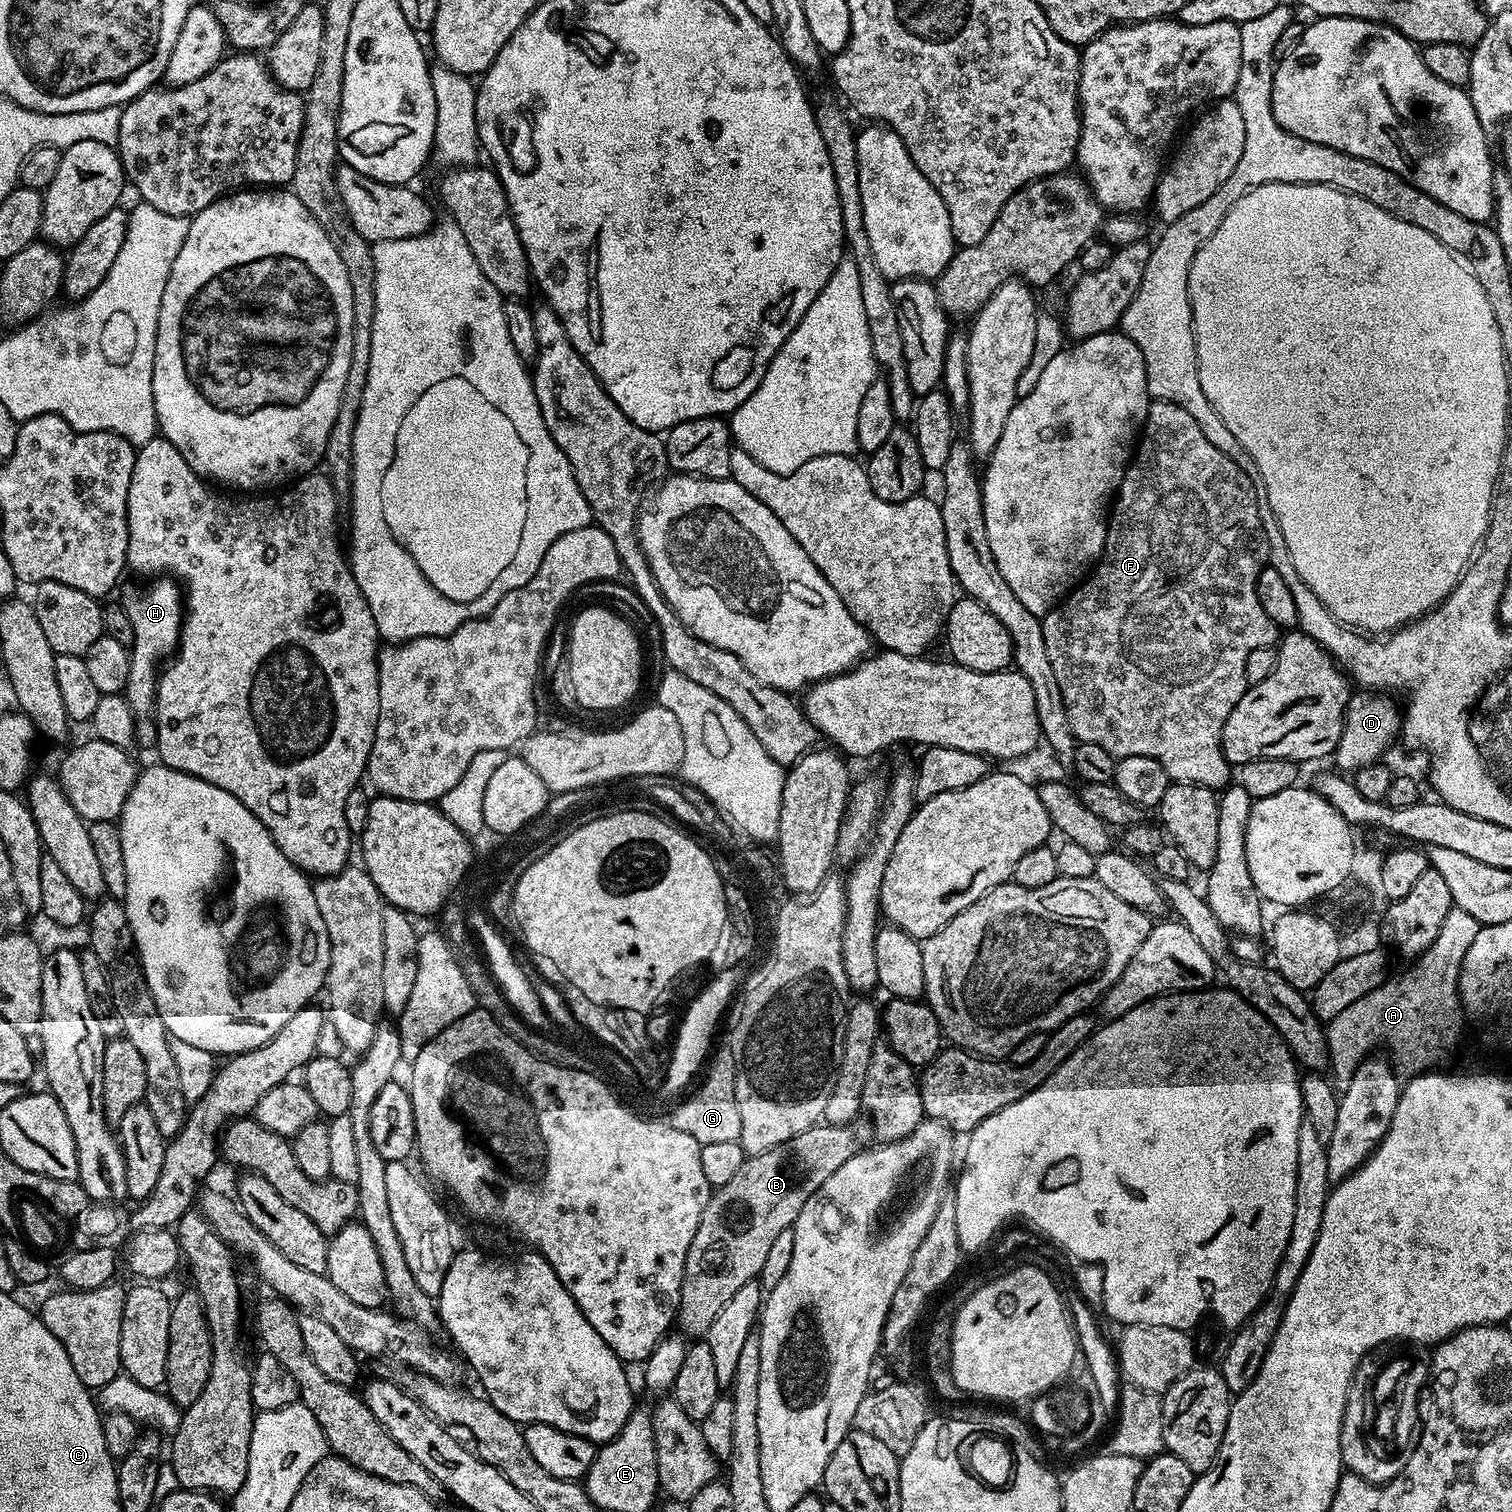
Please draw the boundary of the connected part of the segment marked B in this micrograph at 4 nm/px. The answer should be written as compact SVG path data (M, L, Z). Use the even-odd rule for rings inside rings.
M821 1122L802 1134L794 1134L794 1138L774 1146L774 1150L745 1158L734 1178L730 1178L726 1186L713 1191L706 1210L702 1210L700 1215L698 1234L694 1234L694 1242L690 1242L690 1250L686 1250L686 1270L682 1278L680 1306L676 1310L678 1328L680 1324L679 1331L685 1337L707 1337L710 1322L714 1322L718 1310L722 1310L722 1306L726 1306L731 1296L742 1290L746 1282L759 1277L774 1238L789 1231L798 1214L802 1214L802 1206L806 1206L806 1202L818 1191L822 1182L826 1182L826 1178L830 1178L830 1174L834 1174L838 1166L861 1151L860 1136L854 1128L851 1123L834 1125Z

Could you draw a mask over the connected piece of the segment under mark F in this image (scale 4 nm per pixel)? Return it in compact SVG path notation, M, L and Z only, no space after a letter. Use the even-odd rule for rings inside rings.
M1152 400L1149 403L1134 455L1124 469L1120 487L1110 505L1104 552L1087 579L1042 617L1046 654L1050 657L1050 666L1054 670L1058 687L1062 689L1066 714L1070 714L1070 730L1074 730L1079 743L1102 746L1102 750L1110 750L1110 754L1117 758L1154 758L1162 762L1162 770L1166 770L1169 781L1178 784L1197 784L1213 790L1228 787L1234 776L1234 768L1224 756L1220 739L1234 706L1242 698L1245 688L1249 687L1246 658L1250 655L1250 650L1273 647L1278 640L1276 624L1270 622L1266 610L1262 610L1262 602L1258 602L1258 574L1269 563L1268 535L1264 529L1265 517L1260 517L1262 500L1257 485L1254 480L1252 485L1252 480L1249 473L1242 471L1230 457L1218 450L1218 446L1214 446L1214 442L1210 442L1210 438L1206 438L1206 434L1202 434L1202 426L1198 426L1198 422L1194 422L1194 418L1190 418L1182 406L1165 400Z

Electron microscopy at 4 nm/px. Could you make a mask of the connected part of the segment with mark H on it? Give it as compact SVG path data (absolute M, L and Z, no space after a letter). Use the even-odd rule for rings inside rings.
M156 578L149 584L152 584L149 588L126 589L124 600L122 599L122 607L126 614L130 614L130 622L134 626L134 642L130 649L130 674L126 678L122 695L136 716L136 744L151 749L156 743L156 722L153 716L156 711L158 673L179 645L186 604L182 599L181 585L175 579Z

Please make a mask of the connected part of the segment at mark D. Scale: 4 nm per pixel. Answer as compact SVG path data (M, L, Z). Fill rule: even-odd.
M1356 690L1348 697L1348 709L1344 712L1344 729L1334 753L1335 767L1344 774L1354 774L1359 768L1377 763L1380 756L1402 732L1402 712L1388 694L1376 690Z

